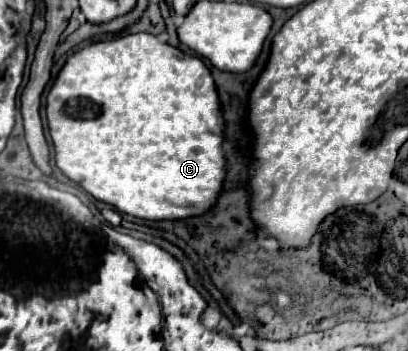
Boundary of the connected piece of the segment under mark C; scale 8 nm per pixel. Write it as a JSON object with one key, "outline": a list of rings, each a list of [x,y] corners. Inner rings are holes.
{"outline":[[[144,32],[142,34],[126,34],[126,36],[118,36],[112,40],[102,40],[102,42],[84,46],[78,52],[74,52],[66,60],[66,64],[62,66],[62,70],[58,72],[56,80],[50,86],[50,92],[46,96],[46,118],[48,118],[50,140],[54,146],[56,168],[60,168],[66,178],[80,184],[96,200],[106,202],[124,214],[132,214],[132,216],[144,218],[144,220],[180,220],[180,218],[196,216],[196,214],[210,210],[216,202],[216,196],[220,194],[226,162],[222,156],[220,102],[218,102],[218,92],[216,92],[212,74],[200,58],[190,56],[190,54],[186,54],[166,42],[160,42],[152,34],[144,34]]]}

